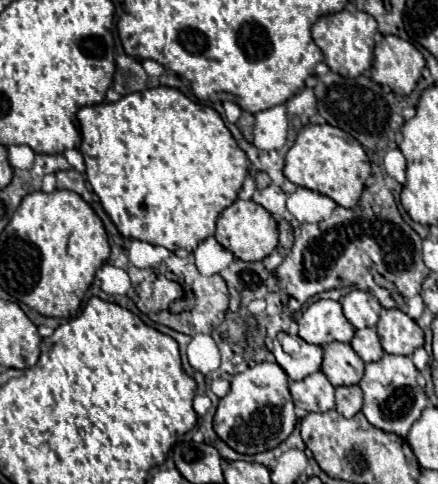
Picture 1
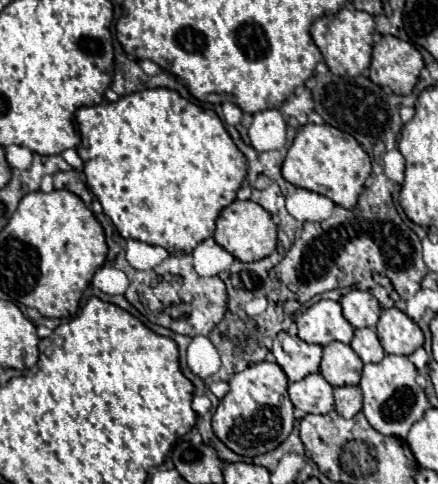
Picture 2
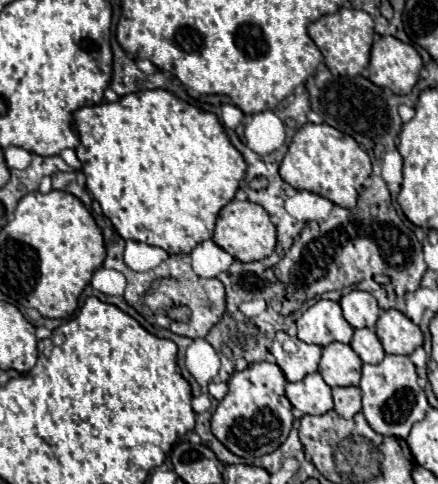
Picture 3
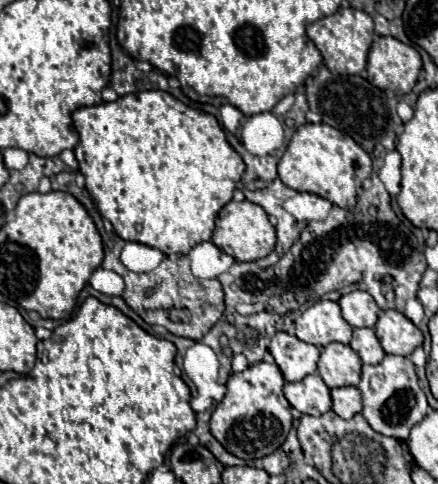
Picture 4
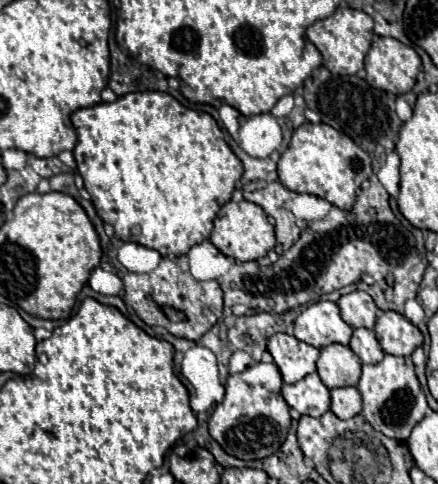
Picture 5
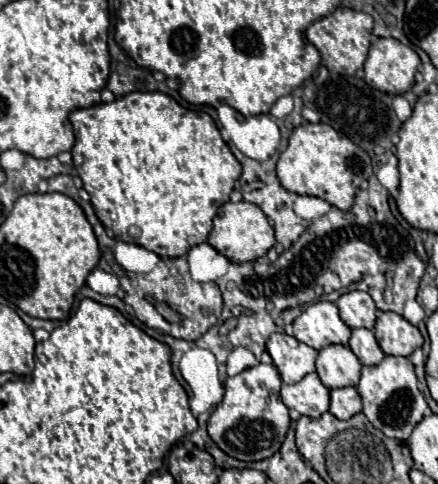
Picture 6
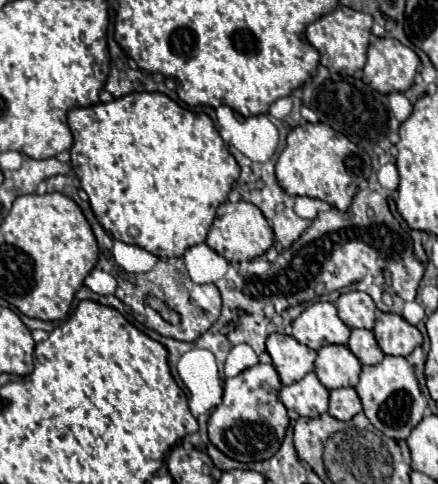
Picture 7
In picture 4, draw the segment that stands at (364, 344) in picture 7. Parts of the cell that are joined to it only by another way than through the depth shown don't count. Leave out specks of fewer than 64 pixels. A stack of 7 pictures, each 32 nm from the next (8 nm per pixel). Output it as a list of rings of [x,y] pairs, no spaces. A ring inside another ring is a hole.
[[[356,328],[350,340],[350,348],[360,356],[364,364],[378,364],[386,356],[372,328]]]

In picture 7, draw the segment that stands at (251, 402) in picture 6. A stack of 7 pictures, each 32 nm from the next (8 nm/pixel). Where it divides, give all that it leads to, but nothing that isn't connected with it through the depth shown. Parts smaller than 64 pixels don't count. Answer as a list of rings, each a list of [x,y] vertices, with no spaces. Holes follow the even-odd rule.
[[[256,364],[234,378],[224,380],[222,402],[208,420],[208,436],[220,452],[238,462],[256,462],[272,458],[288,430],[290,418],[280,402],[280,376],[272,364]]]

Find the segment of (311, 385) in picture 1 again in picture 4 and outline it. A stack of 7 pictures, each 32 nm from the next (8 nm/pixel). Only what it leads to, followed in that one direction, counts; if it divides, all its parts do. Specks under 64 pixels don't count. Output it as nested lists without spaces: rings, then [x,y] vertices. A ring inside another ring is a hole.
[[[310,374],[300,382],[286,384],[284,394],[292,408],[300,410],[302,414],[320,416],[332,408],[330,388],[318,374]]]

